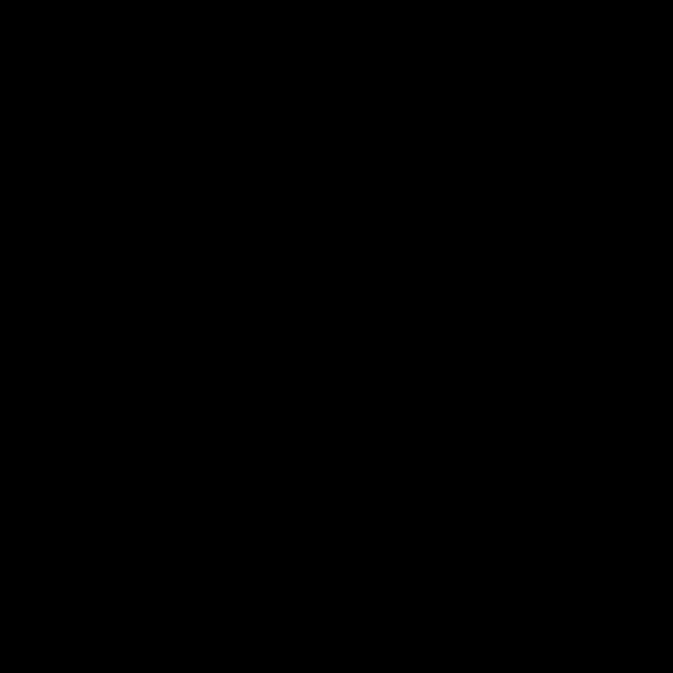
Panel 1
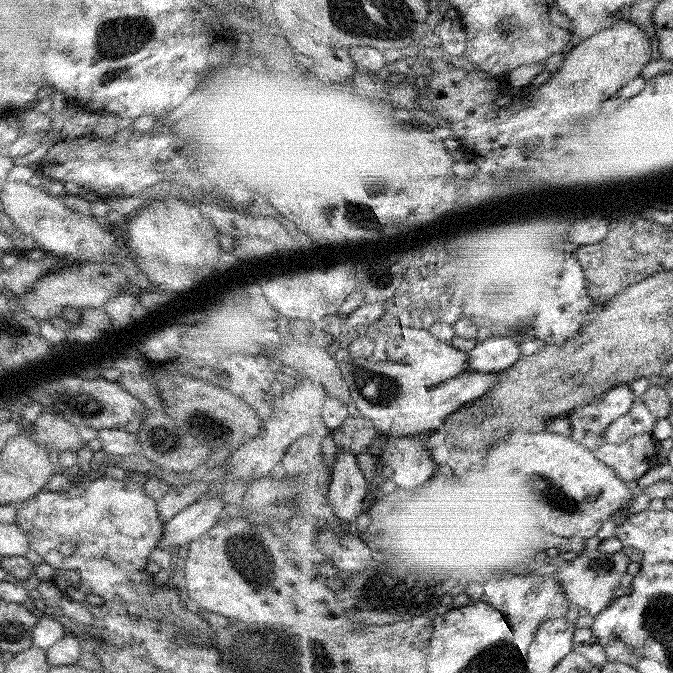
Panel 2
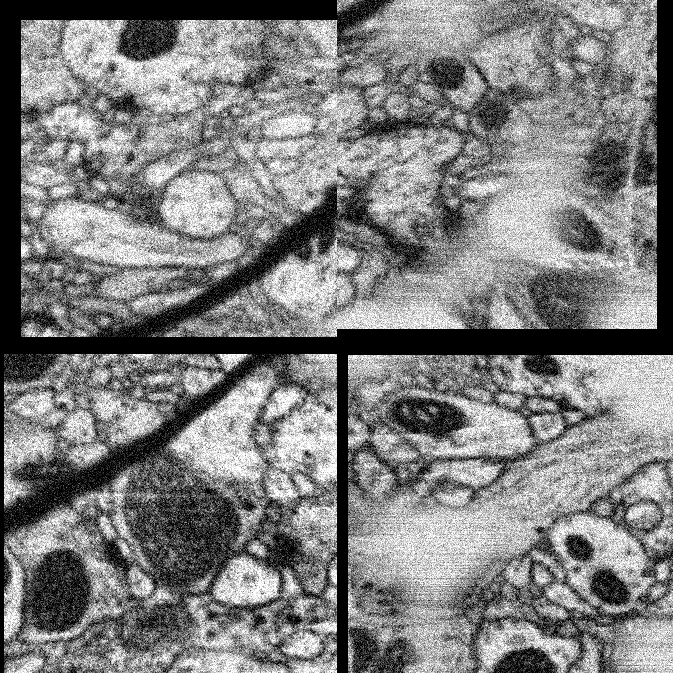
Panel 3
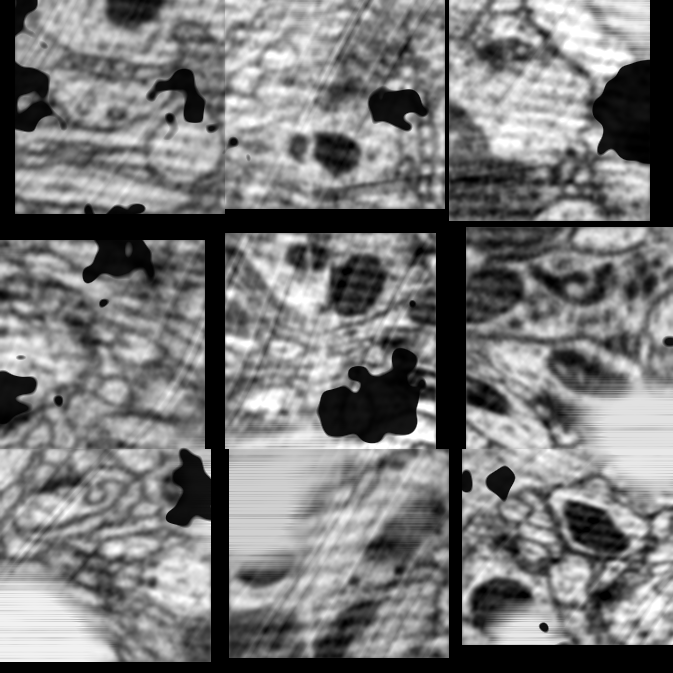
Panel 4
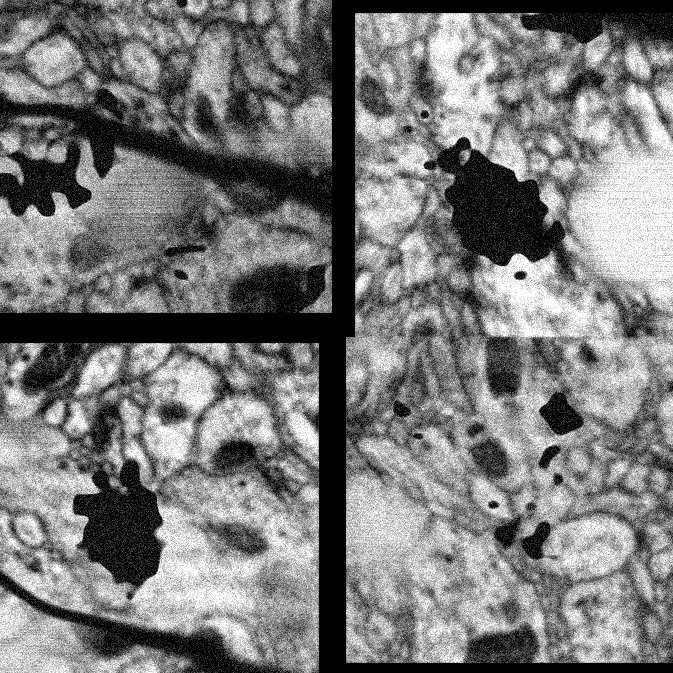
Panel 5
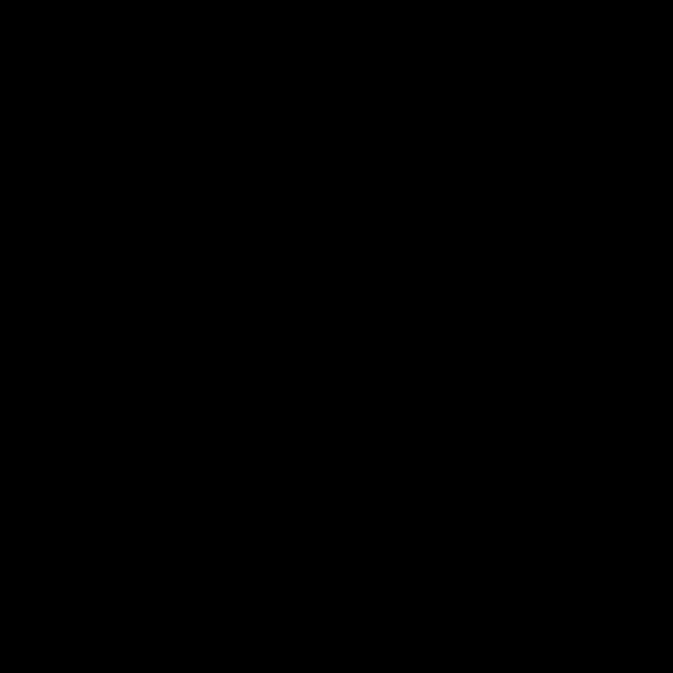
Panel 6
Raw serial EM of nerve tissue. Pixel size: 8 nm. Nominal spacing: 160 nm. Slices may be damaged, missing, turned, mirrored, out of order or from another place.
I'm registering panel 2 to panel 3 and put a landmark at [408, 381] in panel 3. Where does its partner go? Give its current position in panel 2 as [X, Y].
[392, 363]

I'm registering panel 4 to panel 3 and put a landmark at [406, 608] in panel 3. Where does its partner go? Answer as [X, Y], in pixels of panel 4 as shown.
[371, 566]

